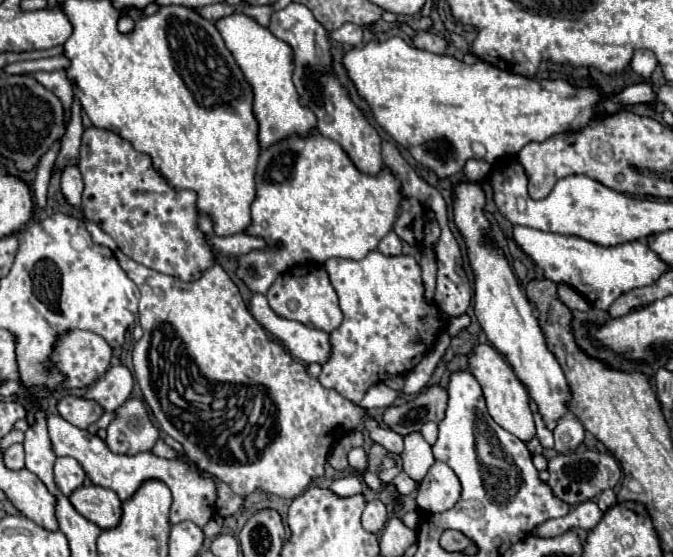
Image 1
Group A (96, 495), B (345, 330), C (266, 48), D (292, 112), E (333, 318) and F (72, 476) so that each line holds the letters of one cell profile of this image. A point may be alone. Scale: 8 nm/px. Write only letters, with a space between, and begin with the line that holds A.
A
B
C D
E
F

